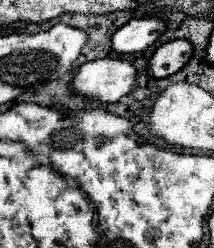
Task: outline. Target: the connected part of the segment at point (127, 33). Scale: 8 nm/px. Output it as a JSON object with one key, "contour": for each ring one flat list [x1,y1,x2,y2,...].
{"contour":[[133,18,111,36,111,46,117,54,143,52,161,36,163,30,165,24,157,18,141,18,141,20]]}

